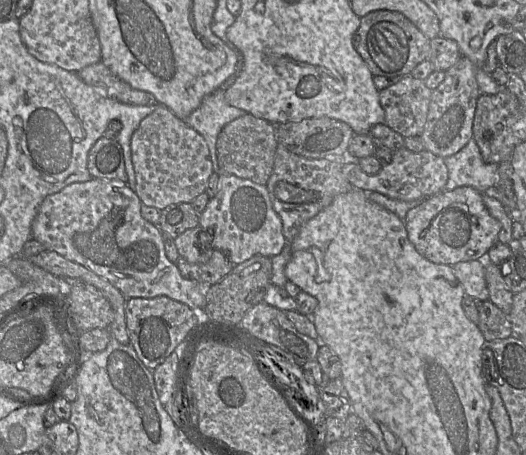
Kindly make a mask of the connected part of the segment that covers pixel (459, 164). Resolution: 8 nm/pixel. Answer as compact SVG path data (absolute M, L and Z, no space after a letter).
M472 138L454 155L443 158L448 169L448 181L444 190L470 186L480 193L490 193L498 183L498 164L486 163Z

